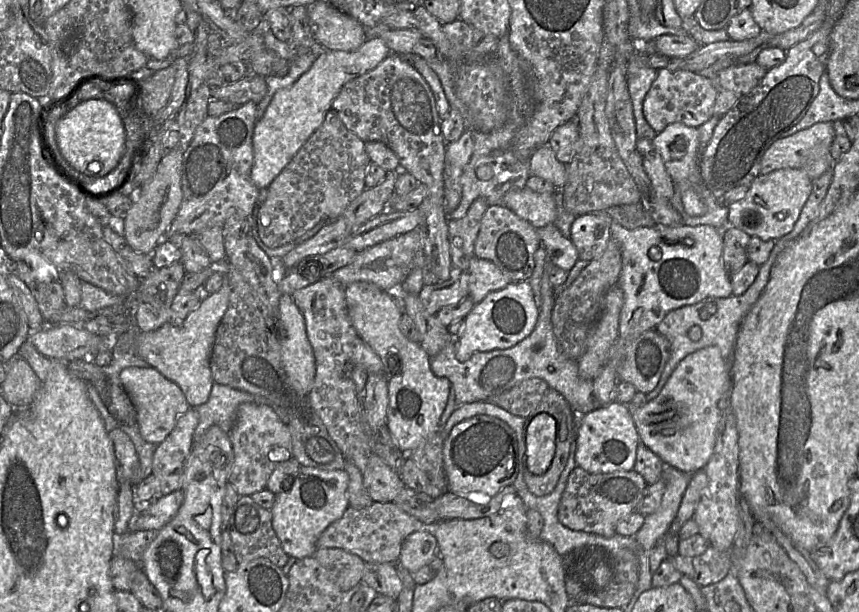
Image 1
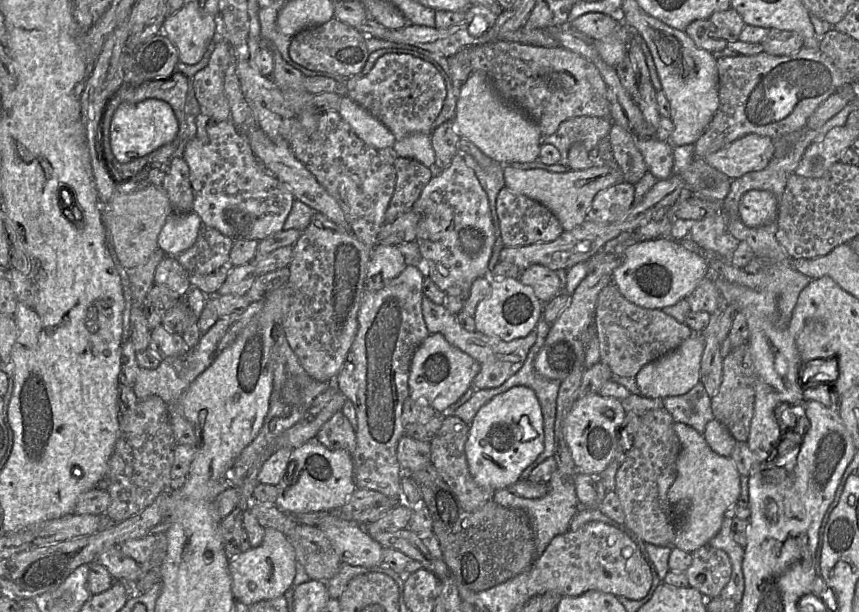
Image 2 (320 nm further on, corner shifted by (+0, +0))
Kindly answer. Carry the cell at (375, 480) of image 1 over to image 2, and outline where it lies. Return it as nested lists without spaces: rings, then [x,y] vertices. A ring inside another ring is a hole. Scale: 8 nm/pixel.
[[[342,411],[325,422],[315,438],[329,450],[342,449],[352,453],[356,447],[356,431]]]

